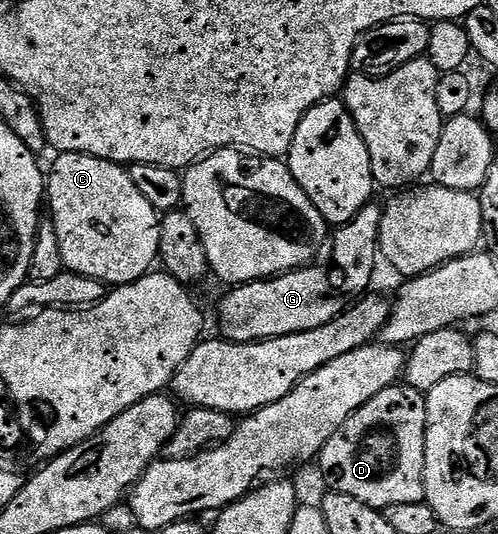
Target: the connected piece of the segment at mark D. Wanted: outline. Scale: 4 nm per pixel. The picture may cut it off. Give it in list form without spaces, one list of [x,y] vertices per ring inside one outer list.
[[[409,385],[385,387],[372,401],[368,401],[324,445],[318,456],[317,466],[322,466],[322,475],[331,492],[339,491],[348,497],[356,497],[369,507],[384,509],[388,505],[412,505],[425,500],[424,453],[426,452],[426,396]]]

